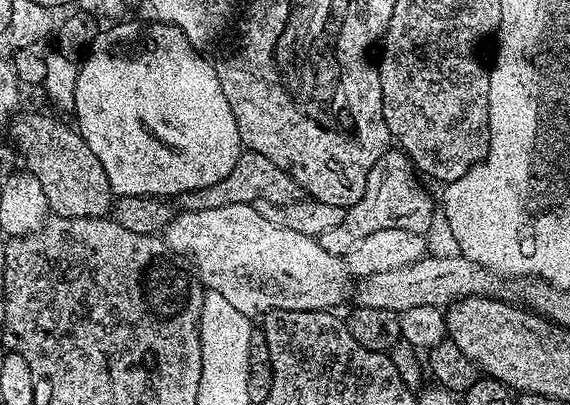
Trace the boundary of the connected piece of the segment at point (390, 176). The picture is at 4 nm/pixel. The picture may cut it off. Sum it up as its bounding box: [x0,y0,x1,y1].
[318,150,432,257]

